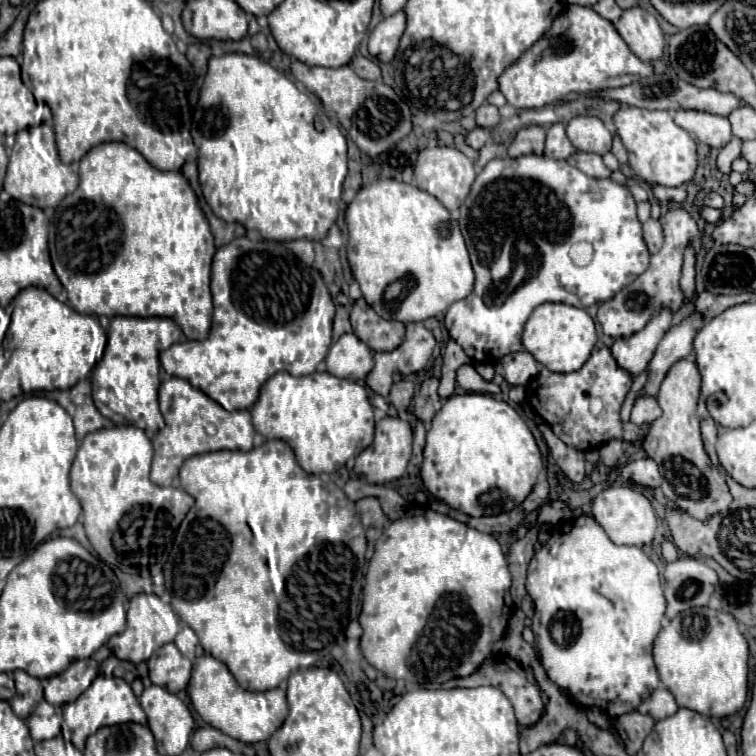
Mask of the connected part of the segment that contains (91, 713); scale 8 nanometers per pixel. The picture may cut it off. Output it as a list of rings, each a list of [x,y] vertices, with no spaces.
[[[98,676],[76,702],[65,705],[63,719],[72,730],[72,744],[78,750],[84,750],[86,738],[94,734],[100,726],[112,726],[112,724],[124,724],[124,722],[146,724],[146,714],[138,698],[134,696],[132,688],[122,678],[104,678],[104,676]]]

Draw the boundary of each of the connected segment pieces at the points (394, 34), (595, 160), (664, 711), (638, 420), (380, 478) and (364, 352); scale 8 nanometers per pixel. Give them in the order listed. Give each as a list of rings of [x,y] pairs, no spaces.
[[[396,12],[388,18],[384,18],[370,34],[368,38],[368,52],[378,60],[378,62],[390,62],[398,50],[400,36],[406,28],[406,16],[404,12]]]
[[[576,152],[576,154],[572,154],[572,158],[568,158],[568,162],[570,162],[572,166],[576,166],[578,170],[582,170],[584,174],[592,176],[592,178],[608,178],[608,176],[612,174],[612,172],[604,166],[600,154]]]
[[[664,686],[656,688],[656,690],[650,694],[650,698],[646,698],[646,700],[638,706],[638,712],[640,712],[640,714],[650,714],[654,720],[664,720],[664,718],[676,714],[676,710],[678,710],[678,704],[676,704],[674,696],[672,696]]]
[[[640,394],[640,396],[636,396],[636,400],[634,400],[630,422],[638,424],[638,426],[646,426],[646,424],[652,424],[660,414],[662,414],[662,410],[660,410],[656,398],[654,398],[654,396]]]
[[[386,416],[384,420],[376,422],[374,442],[364,452],[358,454],[354,472],[358,476],[364,476],[368,484],[384,484],[384,482],[402,478],[406,474],[410,458],[412,458],[412,428],[410,428],[410,424],[406,420]]]
[[[342,334],[336,344],[330,346],[326,356],[328,372],[338,378],[362,380],[372,370],[372,350],[356,338],[356,334]]]

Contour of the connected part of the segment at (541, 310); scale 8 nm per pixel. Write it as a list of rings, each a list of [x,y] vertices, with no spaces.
[[[547,302],[530,314],[522,332],[522,344],[536,362],[544,364],[548,370],[574,372],[588,360],[592,348],[596,346],[596,326],[584,308]]]

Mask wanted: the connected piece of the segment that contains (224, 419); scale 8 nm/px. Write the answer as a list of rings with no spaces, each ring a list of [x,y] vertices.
[[[168,378],[162,382],[160,412],[164,416],[165,427],[152,438],[154,456],[150,472],[150,480],[158,486],[170,486],[178,476],[182,462],[190,456],[212,450],[252,450],[254,426],[250,412],[240,412],[240,418],[234,412],[226,412],[218,402],[208,398],[202,390],[196,390],[184,378]]]

